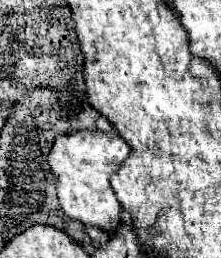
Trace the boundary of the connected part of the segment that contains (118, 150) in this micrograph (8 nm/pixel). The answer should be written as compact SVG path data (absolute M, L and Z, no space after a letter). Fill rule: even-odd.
M80 129L56 137L48 153L48 165L52 175L58 179L56 193L62 211L72 219L82 221L84 225L94 225L104 231L114 231L122 219L120 219L120 203L110 187L110 175L120 167L120 163L128 155L130 155L130 145L124 143L124 139L114 131L102 133L102 131Z

